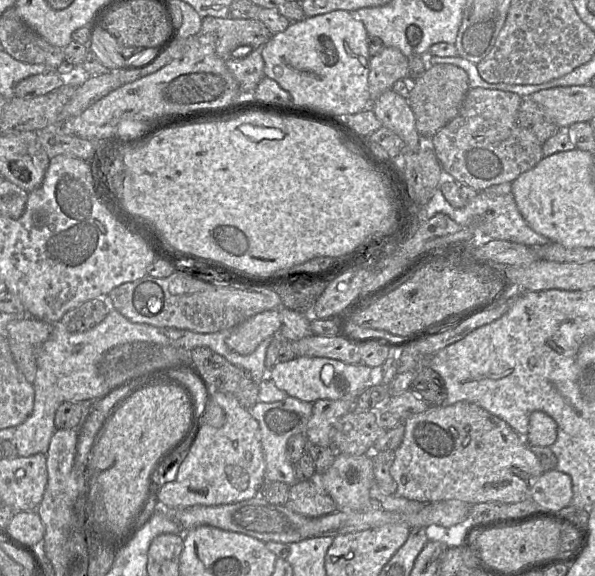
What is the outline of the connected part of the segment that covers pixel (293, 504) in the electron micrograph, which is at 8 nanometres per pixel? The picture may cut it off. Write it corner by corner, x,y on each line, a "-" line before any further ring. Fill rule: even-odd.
310,480
289,486
285,505
291,511
309,518
318,518
338,511
335,501

